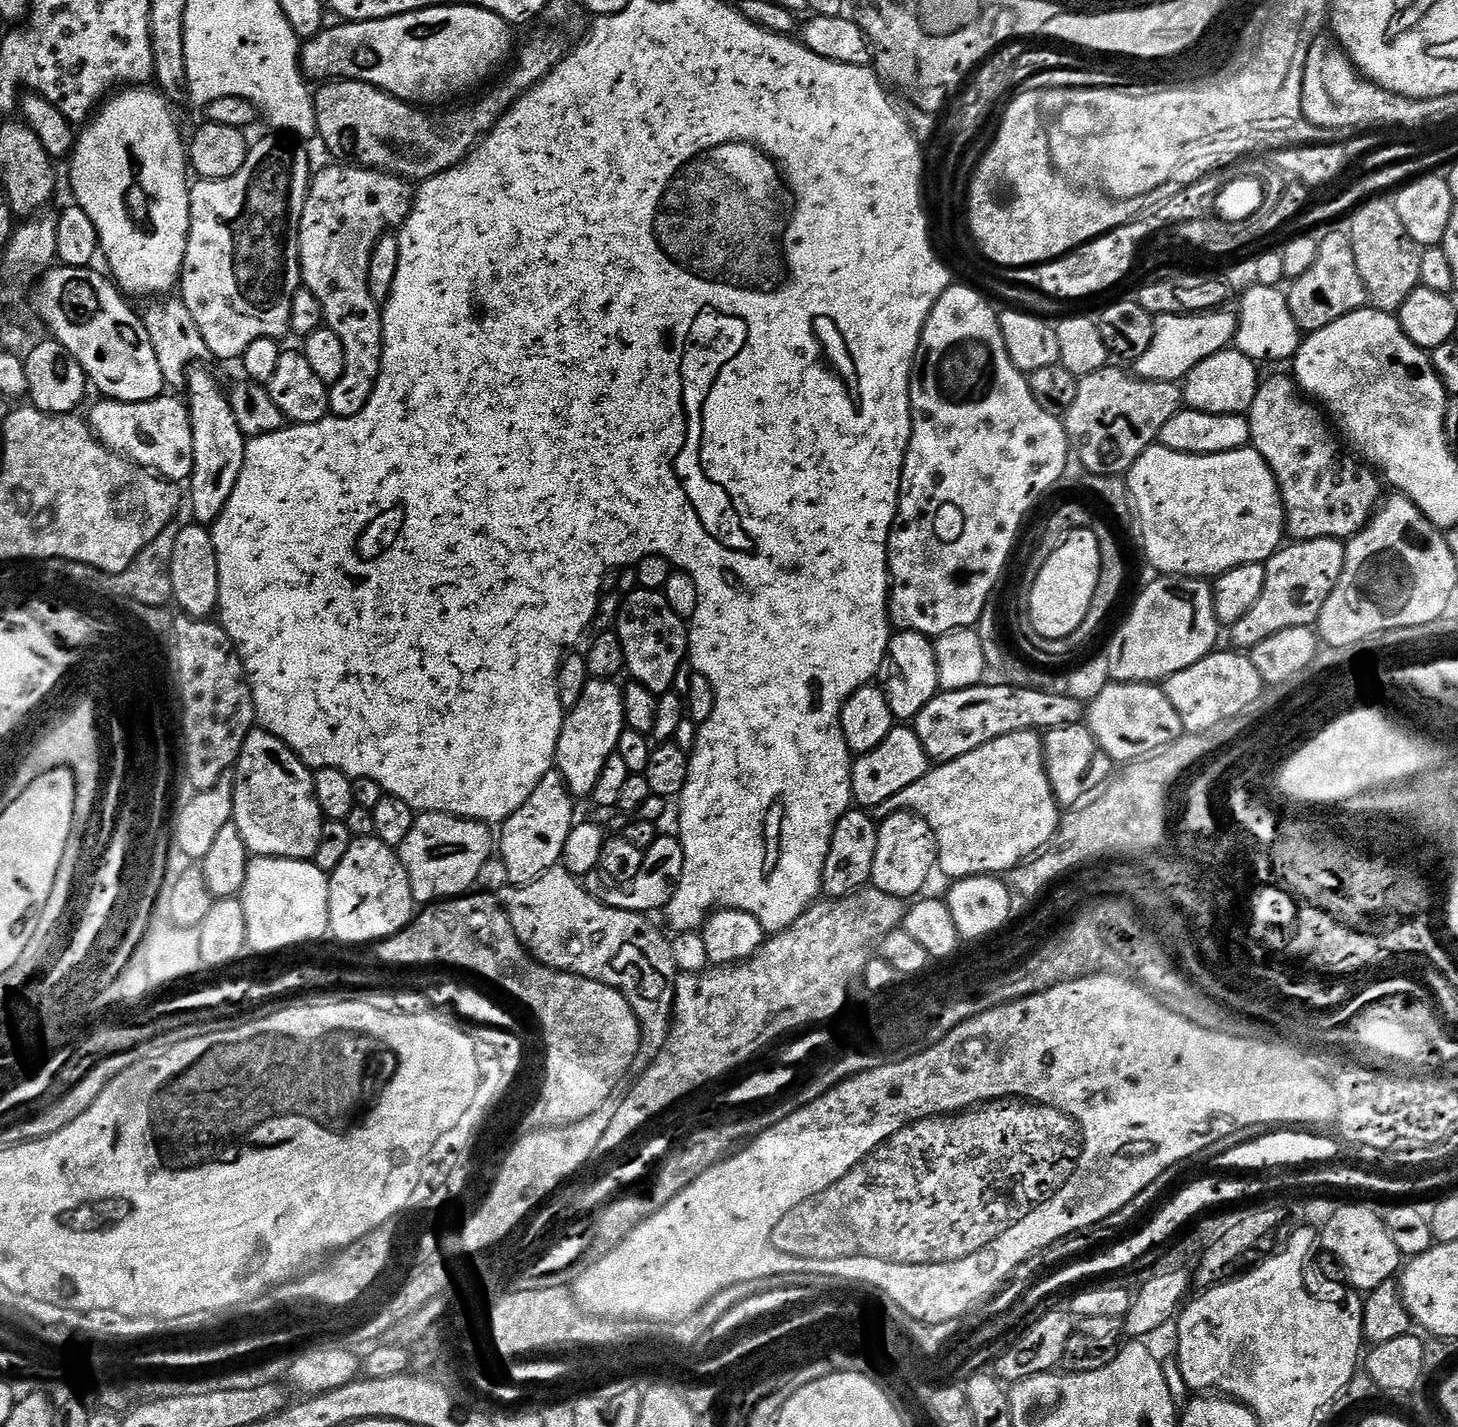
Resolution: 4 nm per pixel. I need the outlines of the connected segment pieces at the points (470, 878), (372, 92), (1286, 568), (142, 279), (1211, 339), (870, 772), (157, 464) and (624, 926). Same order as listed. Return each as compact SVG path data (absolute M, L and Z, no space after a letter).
M422 812L417 815L406 842L402 842L398 855L410 878L410 890L417 905L465 895L480 876L480 871L494 856L494 832L479 820L465 820L463 816L448 816L444 812Z
M554 32L538 33L521 50L512 73L497 88L453 112L425 110L357 80L324 82L314 92L316 131L337 161L349 160L365 168L392 172L409 182L423 182L466 160L468 153L508 113L515 100L543 80L565 55L562 37Z
M1333 536L1285 543L1264 564L1266 586L1262 586L1258 602L1254 602L1254 606L1250 606L1250 610L1246 610L1238 622L1230 625L1231 647L1250 650L1258 646L1258 642L1266 642L1266 638L1273 634L1290 630L1290 626L1315 625L1322 606L1326 606L1326 598L1330 598L1342 574L1345 547L1345 541L1335 540Z
M125 87L123 90L117 91L111 98L105 99L99 111L79 129L76 146L70 157L70 163L72 163L72 192L76 195L75 203L82 210L86 210L86 214L90 214L90 222L94 222L94 226L100 235L100 252L102 256L108 259L109 269L107 268L107 271L120 291L129 297L150 296L148 298L160 298L171 293L180 283L180 271L186 258L186 246L190 234L190 198L188 197L190 191L190 179L188 180L188 176L190 177L190 161L186 151L185 137L184 140L180 137L180 124L176 121L175 110L171 107L175 108L168 97L155 87Z
M1220 311L1197 312L1190 316L1162 314L1155 317L1154 338L1146 354L1134 361L1135 375L1142 380L1175 384L1183 381L1190 370L1198 366L1198 362L1206 362L1206 358L1225 351L1236 338L1237 313Z
M893 726L890 734L886 734L886 738L878 746L874 746L874 750L869 752L861 752L853 759L852 762L852 798L853 801L861 809L874 810L882 802L886 802L890 798L894 798L894 794L898 794L902 790L906 790L906 786L914 786L914 782L918 782L918 778L922 778L928 772L930 761L926 750L922 746L922 742L918 738L915 727L912 726Z
M171 395L129 404L100 398L86 419L96 437L112 452L133 460L165 480L184 482L194 470L194 434L187 403L183 399L175 400Z
M558 863L534 882L504 886L498 892L498 899L510 918L510 926L514 926L514 934L518 934L524 949L539 964L545 964L547 968L554 968L558 972L573 972L611 988L619 988L635 1010L641 1025L653 1024L656 1027L657 1041L667 1040L670 1031L670 1006L676 1001L678 975L669 937L664 937L648 921L651 919L647 915L612 908L599 895L591 896L580 883L570 869L564 867L563 863Z

